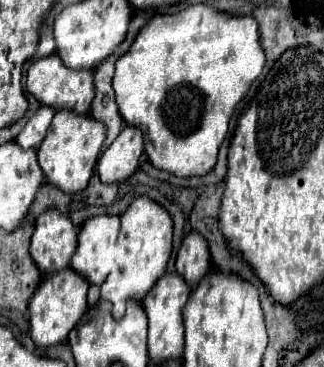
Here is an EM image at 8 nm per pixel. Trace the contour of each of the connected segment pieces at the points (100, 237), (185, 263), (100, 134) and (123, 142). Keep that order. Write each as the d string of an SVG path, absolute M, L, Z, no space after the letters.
M97 215L85 221L79 231L79 245L71 259L71 267L77 273L83 273L89 283L89 305L99 301L99 287L109 271L113 261L113 249L119 233L119 217L117 215Z
M189 233L185 235L179 251L177 251L177 261L175 269L177 273L189 283L197 285L207 273L209 273L209 245L199 233Z
M59 109L51 121L47 137L37 149L39 167L43 169L45 179L63 193L83 191L95 171L95 163L101 153L103 141L105 141L103 123L95 121L91 115L77 115L67 109Z
M127 125L123 133L111 143L97 163L97 173L103 183L121 183L131 177L143 153L143 137L137 127Z

